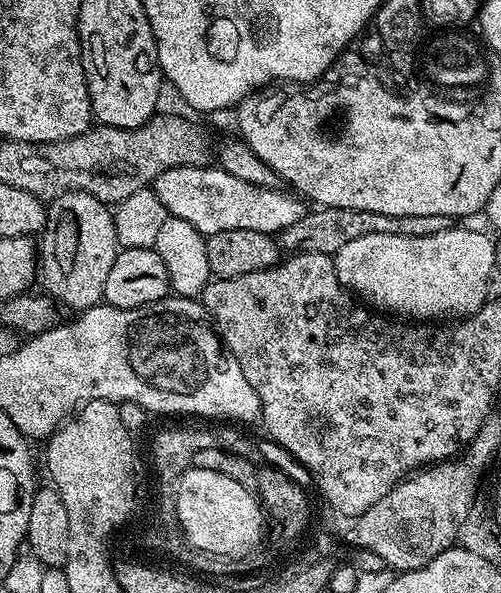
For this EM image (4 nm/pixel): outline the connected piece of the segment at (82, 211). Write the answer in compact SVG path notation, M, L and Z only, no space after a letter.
M67 190L52 199L47 206L47 224L37 242L38 281L43 281L42 289L60 307L72 306L75 312L82 312L91 306L98 306L103 302L105 280L109 277L113 260L117 260L120 249L115 215L108 203L97 200L91 193L85 193L83 190Z

